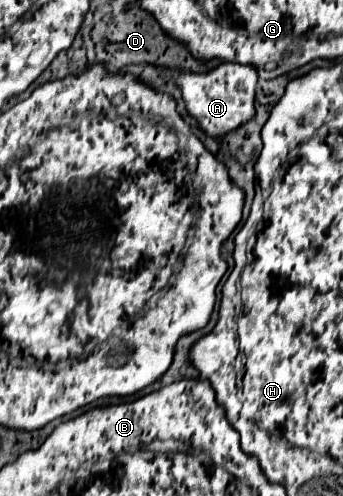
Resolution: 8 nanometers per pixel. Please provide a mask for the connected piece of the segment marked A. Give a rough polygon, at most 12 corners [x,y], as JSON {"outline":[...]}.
{"outline":[[257,70],[177,74],[187,110],[219,138],[253,118]]}

